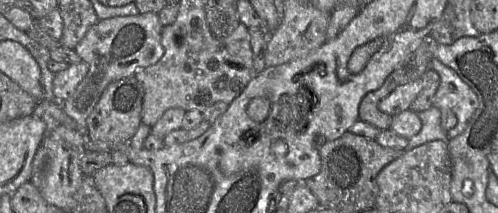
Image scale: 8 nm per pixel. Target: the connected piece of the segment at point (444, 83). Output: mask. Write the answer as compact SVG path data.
M433 58L430 65L440 76L440 84L434 95L436 108L448 108L457 118L457 124L448 132L449 139L460 135L478 107L478 97L458 74L440 60Z

